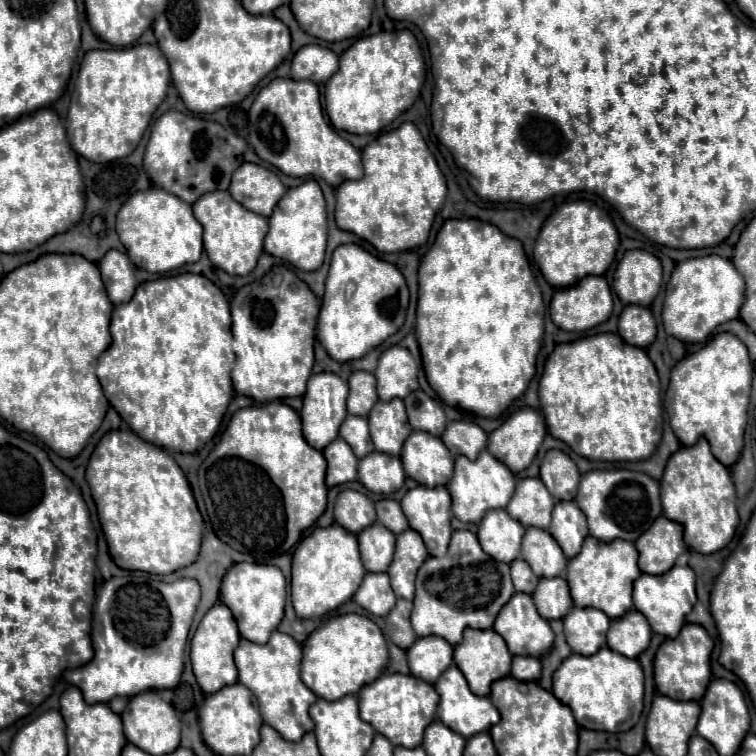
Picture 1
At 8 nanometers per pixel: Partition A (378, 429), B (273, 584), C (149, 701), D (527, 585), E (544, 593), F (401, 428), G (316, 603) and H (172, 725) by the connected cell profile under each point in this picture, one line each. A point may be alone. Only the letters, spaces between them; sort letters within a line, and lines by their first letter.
A F
B
C H
D
E
G

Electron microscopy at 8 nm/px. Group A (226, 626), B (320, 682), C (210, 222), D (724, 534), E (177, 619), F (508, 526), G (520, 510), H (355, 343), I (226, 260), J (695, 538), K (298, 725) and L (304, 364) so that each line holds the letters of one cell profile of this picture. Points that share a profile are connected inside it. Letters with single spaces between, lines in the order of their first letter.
A
B
C I
D J
E
F
G
H
K
L

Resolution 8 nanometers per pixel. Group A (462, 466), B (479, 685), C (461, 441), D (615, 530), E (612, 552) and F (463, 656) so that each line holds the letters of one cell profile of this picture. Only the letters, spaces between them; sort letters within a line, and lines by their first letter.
A
B F
C
D
E

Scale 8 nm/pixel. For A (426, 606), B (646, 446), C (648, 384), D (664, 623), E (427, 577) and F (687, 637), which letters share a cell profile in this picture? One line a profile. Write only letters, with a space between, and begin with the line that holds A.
A E
B C
D
F

